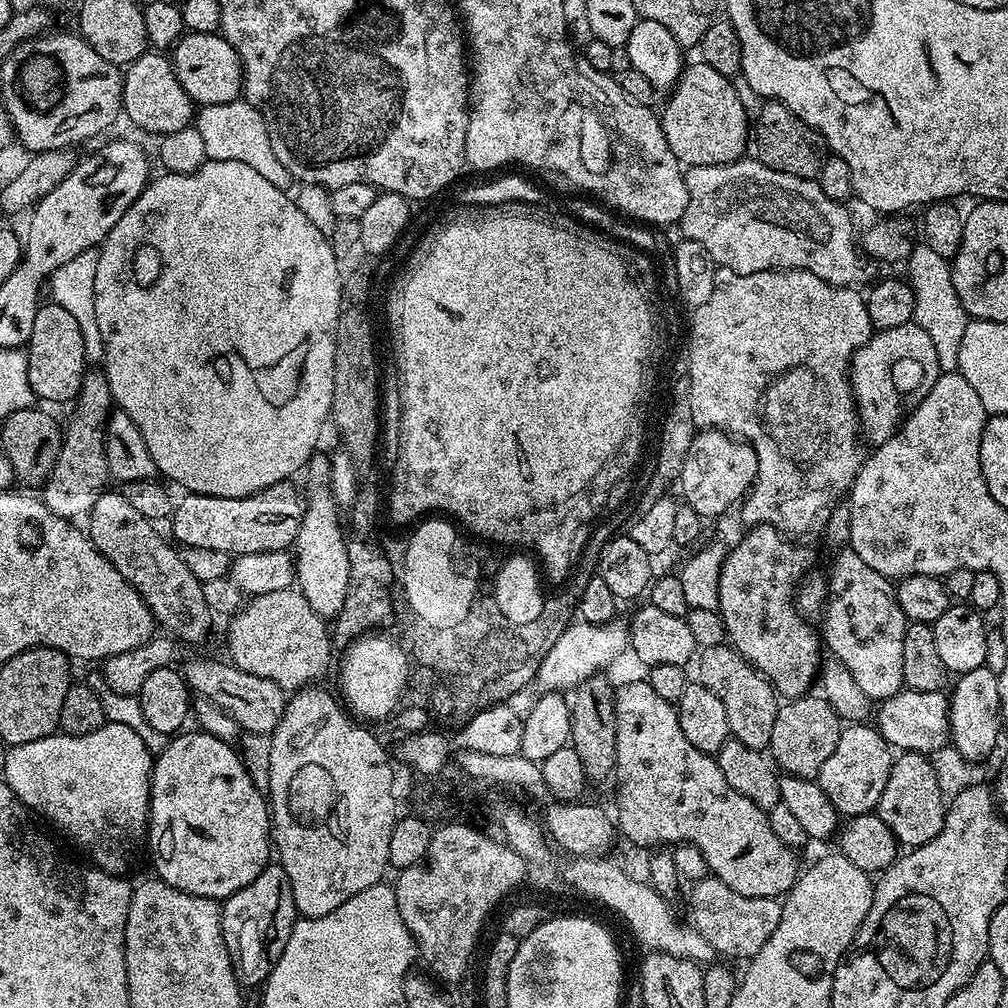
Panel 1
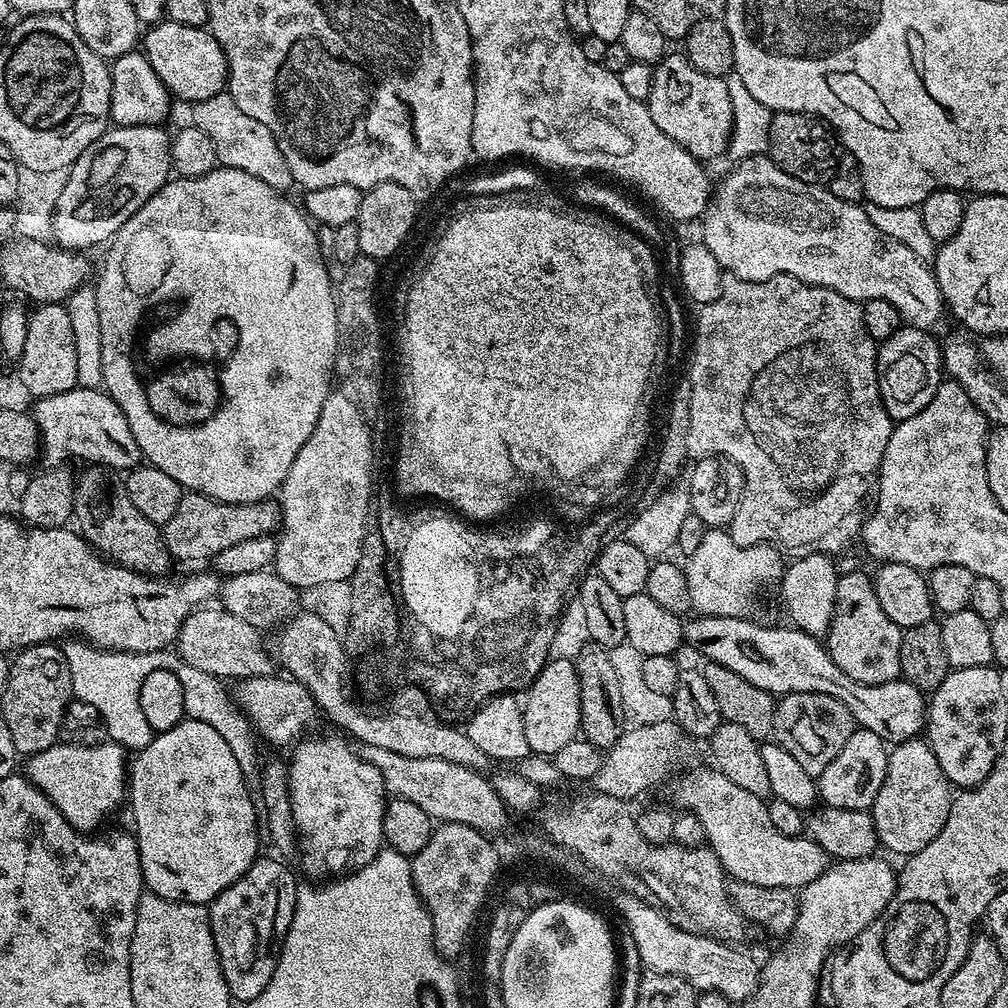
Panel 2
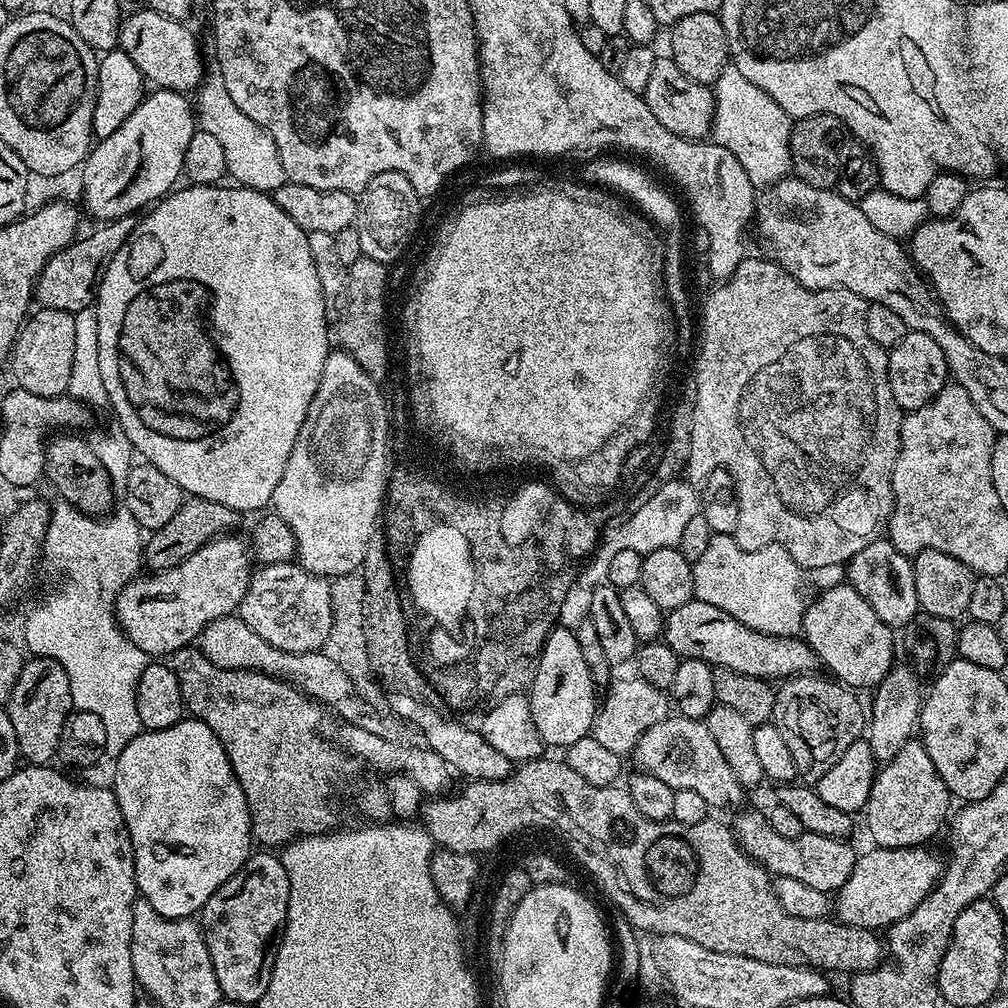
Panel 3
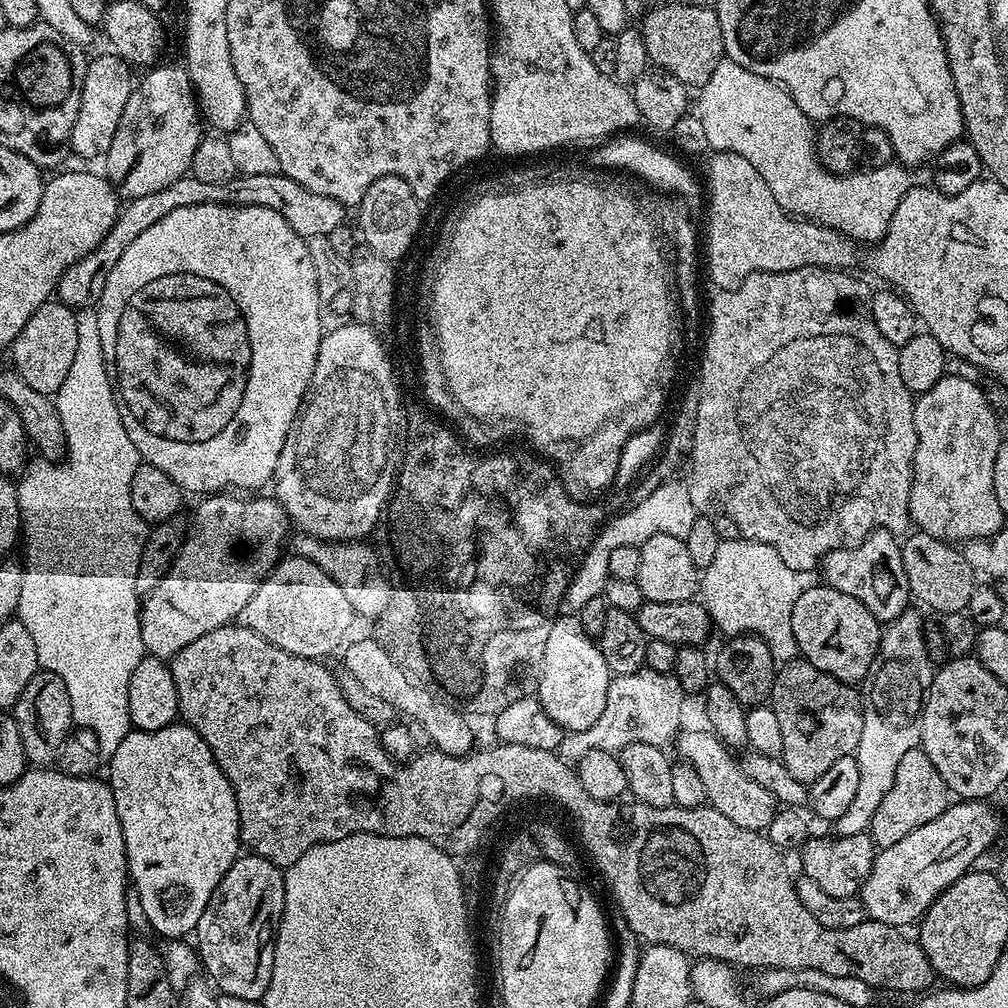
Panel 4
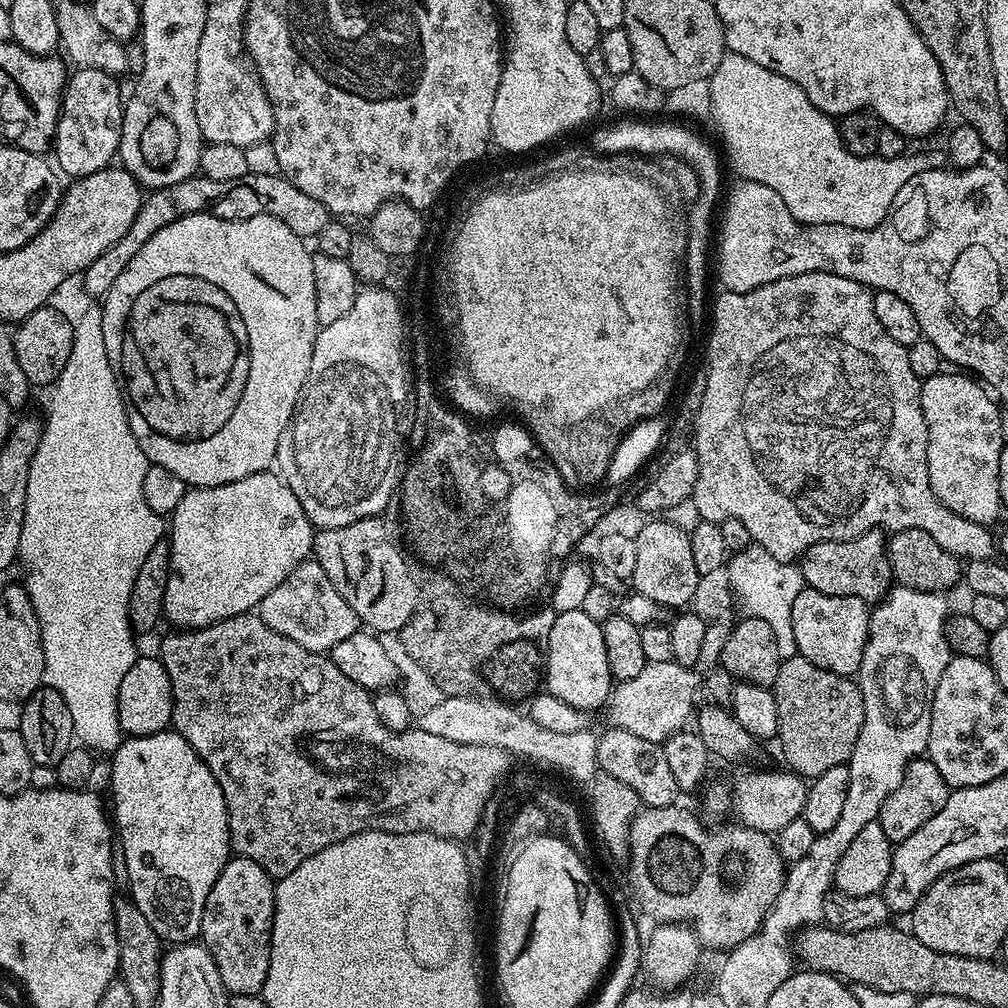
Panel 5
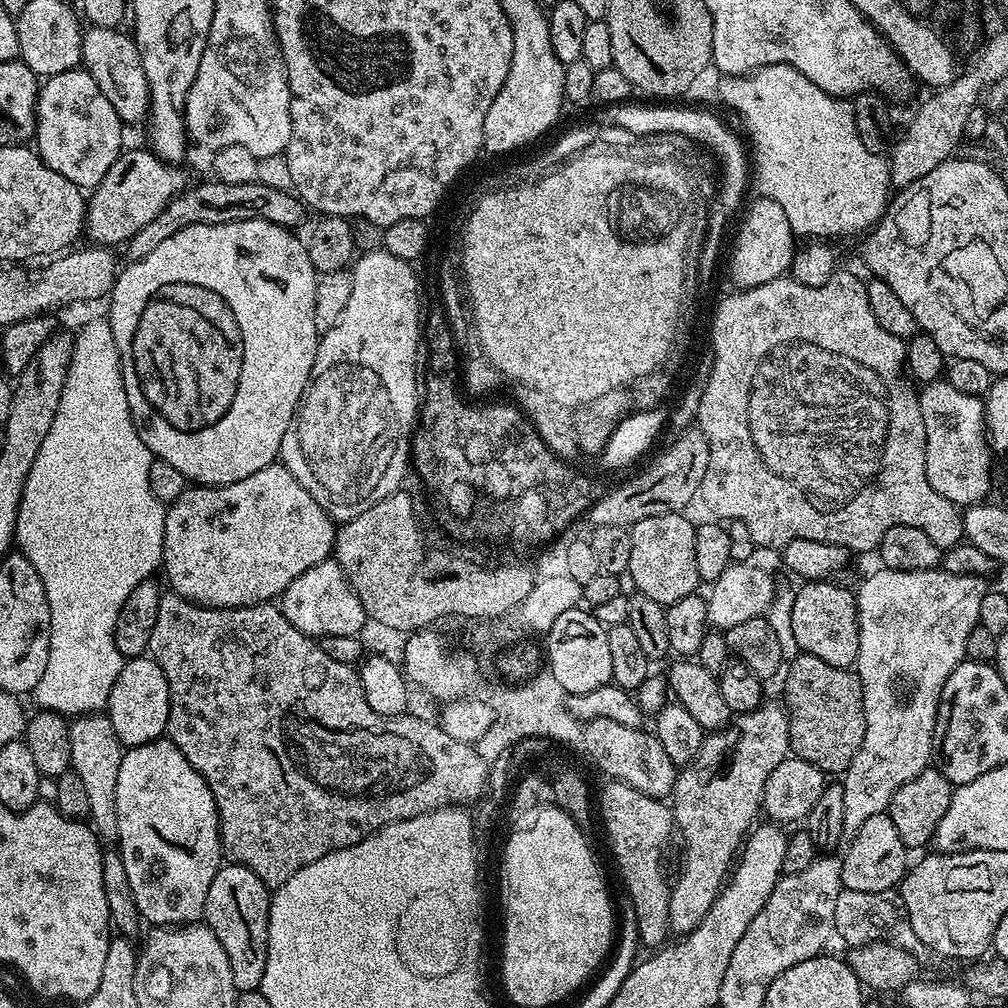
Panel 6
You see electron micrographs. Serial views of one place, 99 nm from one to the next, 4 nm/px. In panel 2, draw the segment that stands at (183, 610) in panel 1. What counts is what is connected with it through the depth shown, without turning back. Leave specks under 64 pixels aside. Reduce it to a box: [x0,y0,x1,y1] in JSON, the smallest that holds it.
[72,464,173,577]

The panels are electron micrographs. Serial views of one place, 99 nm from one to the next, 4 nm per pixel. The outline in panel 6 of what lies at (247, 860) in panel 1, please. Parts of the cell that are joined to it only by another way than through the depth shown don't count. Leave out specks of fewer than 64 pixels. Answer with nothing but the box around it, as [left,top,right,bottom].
[114,738,222,926]

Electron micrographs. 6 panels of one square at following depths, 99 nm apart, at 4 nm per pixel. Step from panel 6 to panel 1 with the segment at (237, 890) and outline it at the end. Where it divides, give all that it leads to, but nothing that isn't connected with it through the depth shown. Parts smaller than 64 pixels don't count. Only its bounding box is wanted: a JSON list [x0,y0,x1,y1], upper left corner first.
[220,862,298,985]

